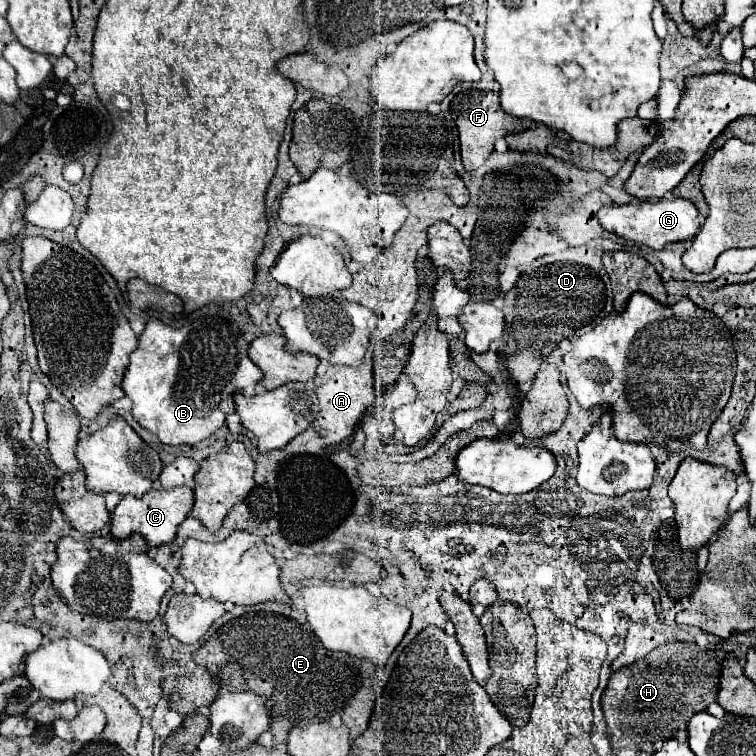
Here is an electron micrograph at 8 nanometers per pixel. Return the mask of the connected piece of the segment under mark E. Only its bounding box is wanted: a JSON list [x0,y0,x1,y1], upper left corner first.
[196,611,360,737]

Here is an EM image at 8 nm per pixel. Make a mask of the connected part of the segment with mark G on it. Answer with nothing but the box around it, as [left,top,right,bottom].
[598,197,700,249]

